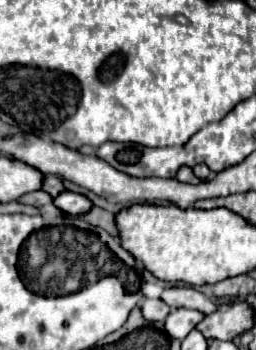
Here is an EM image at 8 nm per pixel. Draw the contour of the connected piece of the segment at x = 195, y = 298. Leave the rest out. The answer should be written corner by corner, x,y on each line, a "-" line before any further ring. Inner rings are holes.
173,286
173,288
165,288
161,294
161,300
167,302
171,308
193,308
199,310
203,314
215,312
217,306
213,304
211,298
207,298
205,294
201,294
199,290
191,288
191,286

